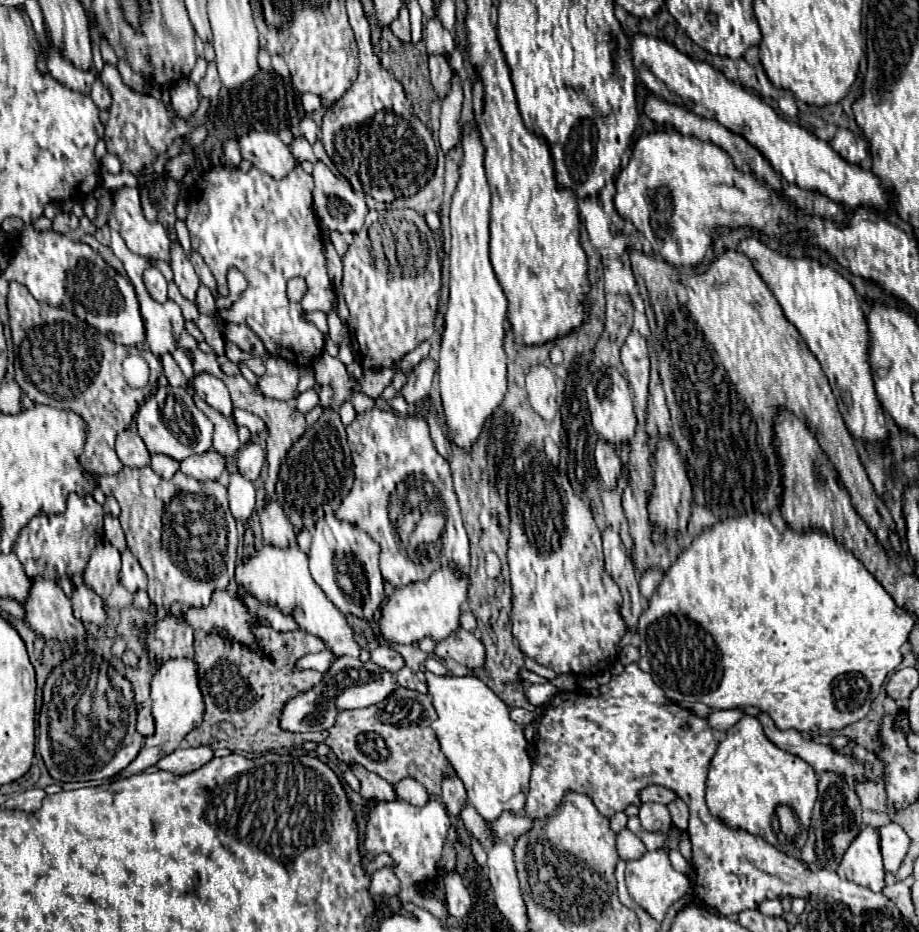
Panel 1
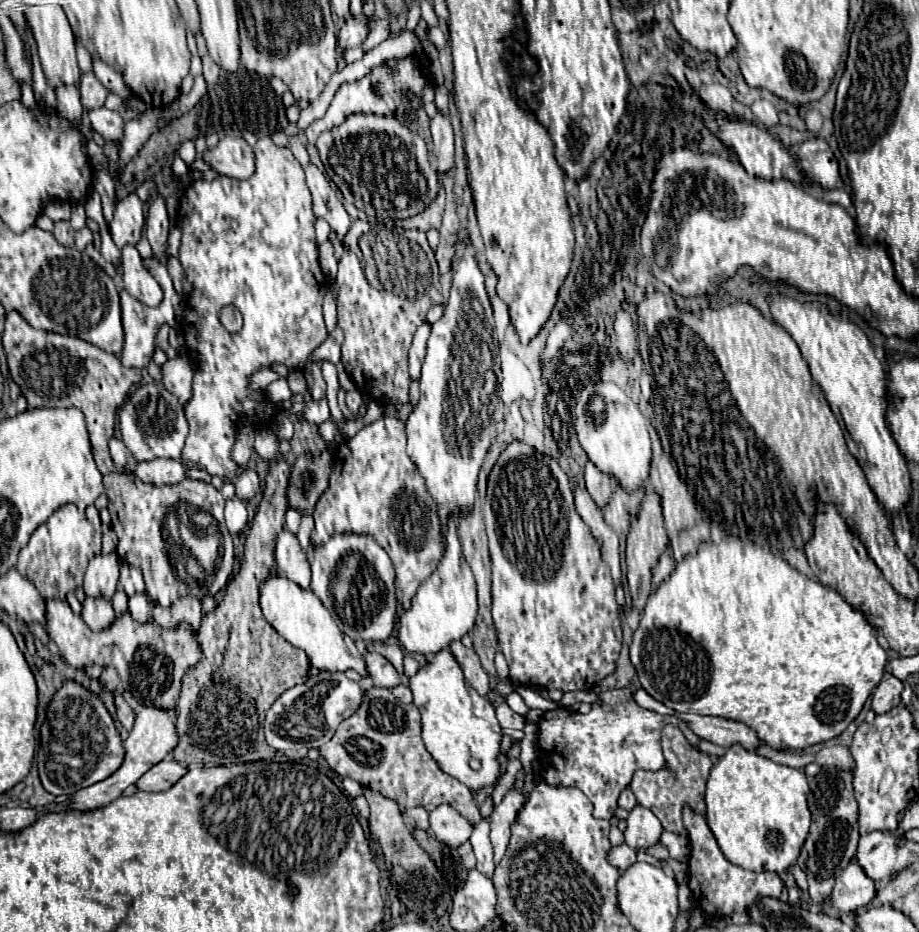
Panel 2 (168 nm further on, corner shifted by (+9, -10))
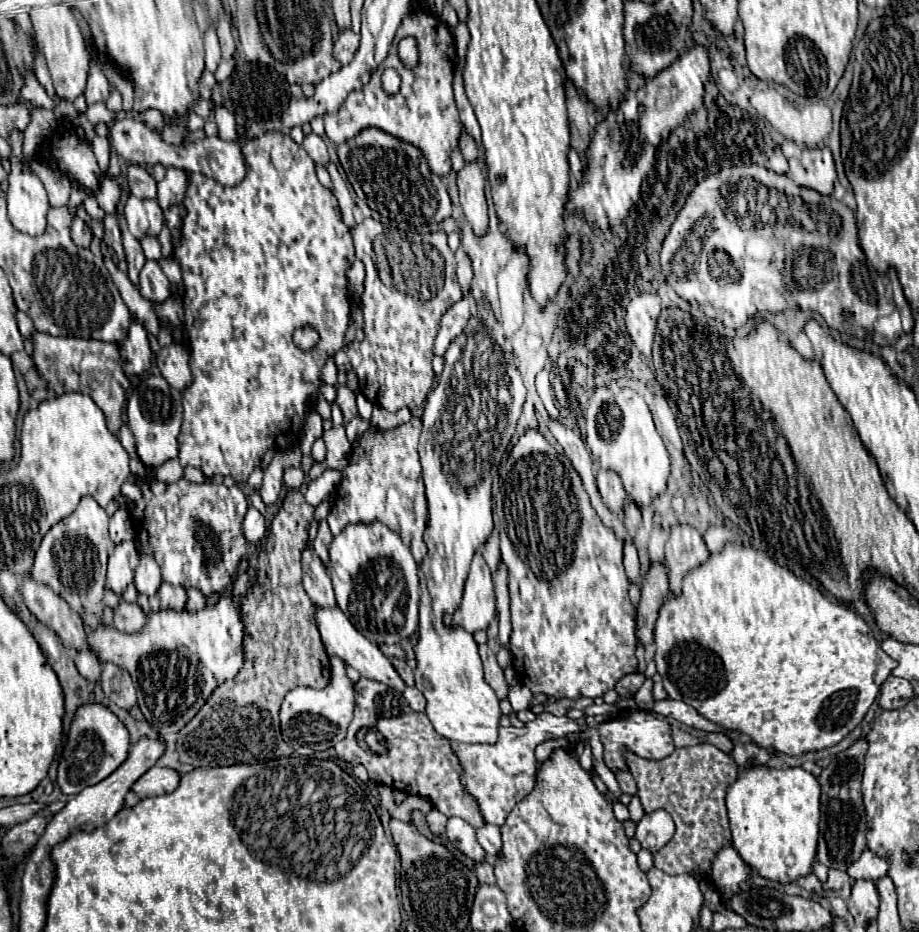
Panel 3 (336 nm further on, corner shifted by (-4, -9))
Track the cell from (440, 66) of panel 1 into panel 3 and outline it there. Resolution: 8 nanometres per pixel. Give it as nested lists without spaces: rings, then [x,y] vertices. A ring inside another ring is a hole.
[[[475,161],[467,163],[461,171],[457,171],[459,201],[475,235],[483,235],[487,231],[487,203],[483,185],[485,181]]]

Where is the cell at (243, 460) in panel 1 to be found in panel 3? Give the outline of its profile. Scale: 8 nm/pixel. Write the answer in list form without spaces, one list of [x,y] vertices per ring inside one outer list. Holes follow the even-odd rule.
[[[277,453],[273,457],[273,461],[265,467],[265,475],[263,475],[263,485],[259,489],[259,495],[263,499],[265,505],[271,505],[277,501],[279,493],[281,493],[281,485],[283,485],[283,453]]]

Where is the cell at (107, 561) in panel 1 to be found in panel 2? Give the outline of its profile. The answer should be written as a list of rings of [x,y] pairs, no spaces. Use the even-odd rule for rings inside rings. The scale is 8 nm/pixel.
[[[114,552],[94,556],[90,560],[86,576],[84,576],[86,596],[92,596],[92,598],[102,596],[102,598],[110,600],[112,594],[116,592],[118,570],[120,570],[120,560],[118,560],[118,556]]]

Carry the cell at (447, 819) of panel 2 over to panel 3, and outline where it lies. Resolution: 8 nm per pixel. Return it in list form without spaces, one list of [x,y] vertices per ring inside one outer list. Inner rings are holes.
[[[451,817],[447,823],[447,839],[455,849],[471,857],[473,861],[485,861],[485,851],[475,837],[475,829],[461,817]]]

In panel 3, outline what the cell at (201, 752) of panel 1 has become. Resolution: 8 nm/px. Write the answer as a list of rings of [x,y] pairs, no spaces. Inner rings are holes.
[[[151,767],[131,789],[141,797],[155,797],[163,793],[173,793],[179,787],[181,775],[169,767]]]

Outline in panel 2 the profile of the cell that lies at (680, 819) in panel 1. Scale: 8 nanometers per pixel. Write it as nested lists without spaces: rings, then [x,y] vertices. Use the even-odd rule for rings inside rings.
[[[670,724],[664,726],[664,730],[662,730],[662,750],[664,750],[666,766],[662,770],[656,770],[656,772],[636,770],[632,776],[630,788],[632,788],[638,804],[652,810],[660,818],[666,832],[686,836],[686,828],[682,822],[682,810],[684,810],[684,806],[688,806],[690,810],[705,816],[704,794],[708,774],[710,774],[714,762],[708,754],[690,746],[688,740],[682,736],[682,732]]]

